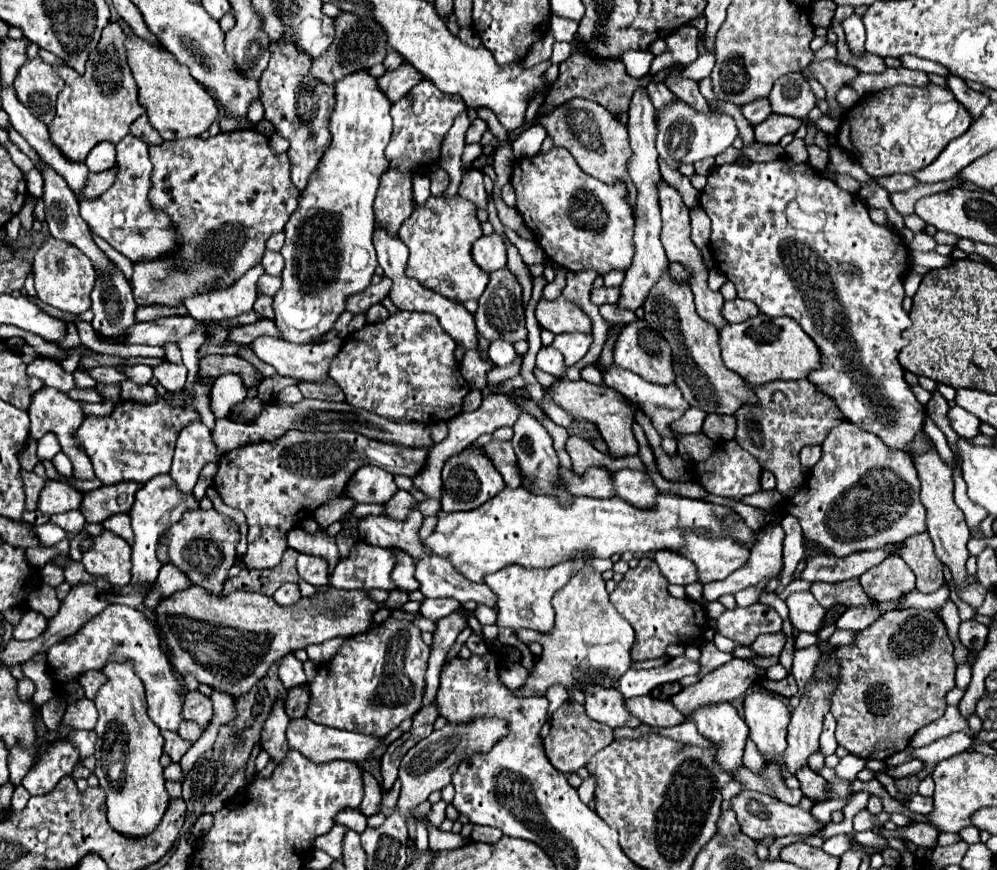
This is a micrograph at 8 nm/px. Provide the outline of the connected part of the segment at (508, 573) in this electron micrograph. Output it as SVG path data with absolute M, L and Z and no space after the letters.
M581 560L575 562L561 562L551 568L521 568L521 566L507 566L491 576L487 576L485 584L495 592L497 596L497 626L521 626L521 628L531 628L541 634L549 634L553 630L553 606L551 598L553 594L563 588L571 574L583 568Z

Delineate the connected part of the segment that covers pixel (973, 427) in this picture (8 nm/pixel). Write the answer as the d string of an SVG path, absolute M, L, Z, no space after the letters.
M953 406L949 410L949 420L951 420L951 428L963 438L975 438L977 434L981 434L979 430L981 420L977 420L971 412L963 410L961 406Z

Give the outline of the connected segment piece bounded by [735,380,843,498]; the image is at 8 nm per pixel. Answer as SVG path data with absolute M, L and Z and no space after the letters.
M777 380L777 382L771 382L771 384L763 386L763 388L753 388L753 390L759 396L759 404L739 408L739 412L735 414L735 418L737 418L737 436L735 436L735 440L743 450L747 450L751 456L755 456L759 460L763 470L769 470L777 478L777 490L781 492L781 496L791 498L803 484L801 464L799 464L799 450L803 446L823 444L829 430L833 426L837 426L839 422L843 422L843 414L835 406L835 402L829 400L827 396L823 396L821 392L817 392L815 386L809 384L809 380Z

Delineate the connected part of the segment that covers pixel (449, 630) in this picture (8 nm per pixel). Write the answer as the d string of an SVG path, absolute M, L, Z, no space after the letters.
M453 612L441 620L437 620L437 632L435 642L433 642L433 650L431 650L431 658L429 658L429 666L427 666L427 686L425 686L425 700L423 706L431 704L435 700L435 692L439 688L439 668L443 668L443 660L449 652L449 648L453 646L455 638L459 636L459 632L463 632L467 628L467 618L465 614Z

